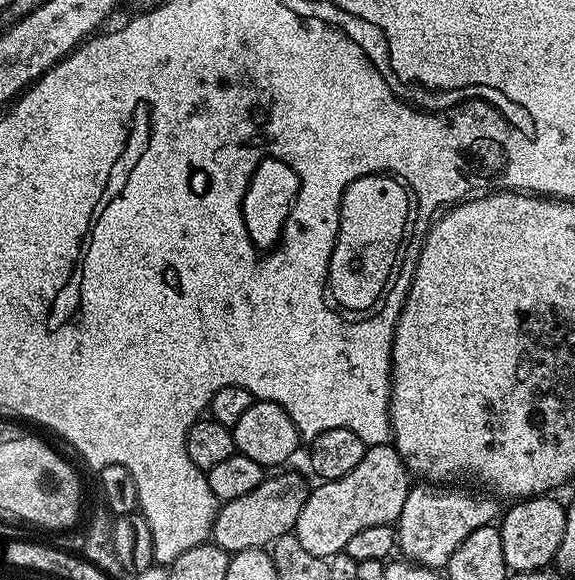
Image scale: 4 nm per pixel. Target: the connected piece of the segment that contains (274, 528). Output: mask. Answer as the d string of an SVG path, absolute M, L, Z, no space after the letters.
M287 471L276 472L279 473L276 477L268 476L256 489L249 491L249 495L241 495L241 499L225 501L218 506L210 536L217 547L229 554L261 549L294 530L297 515L301 515L301 507L305 507L309 484L299 473L283 472Z

